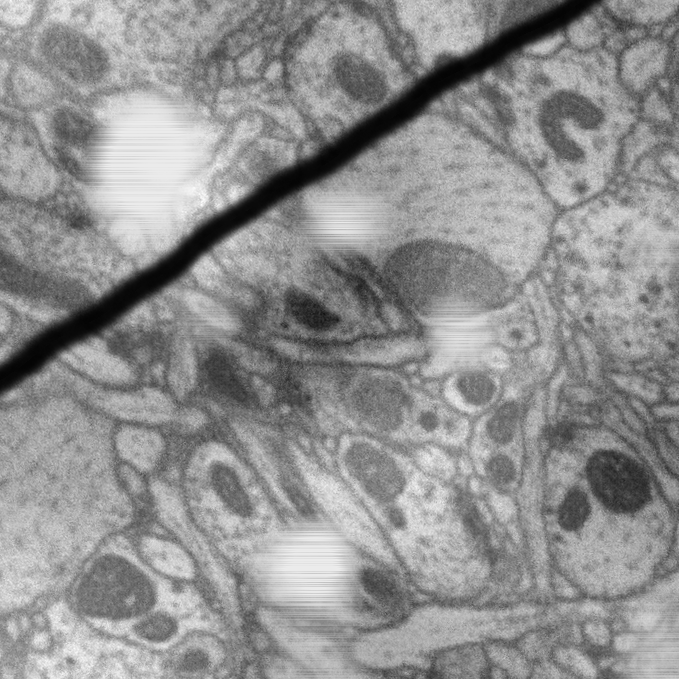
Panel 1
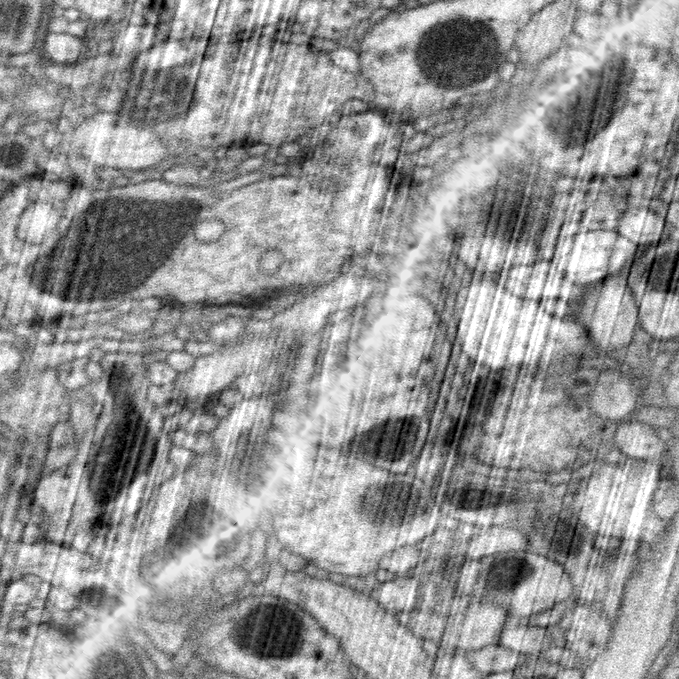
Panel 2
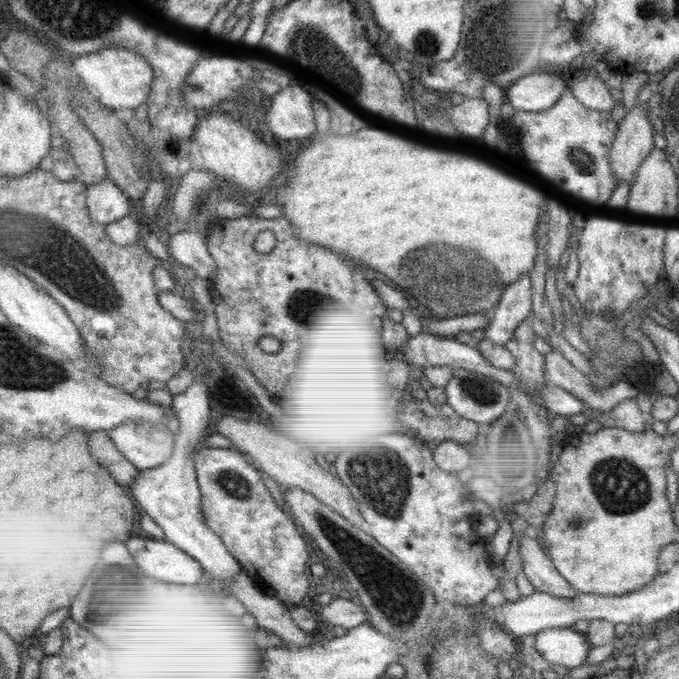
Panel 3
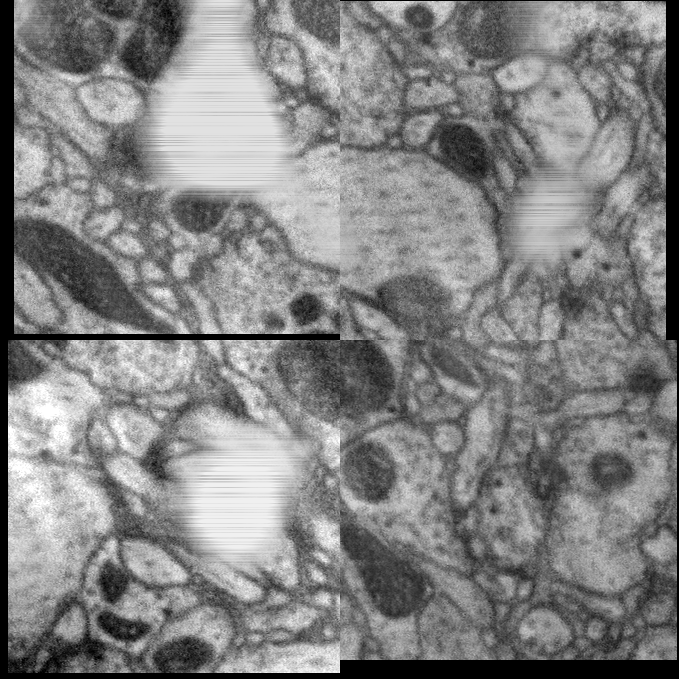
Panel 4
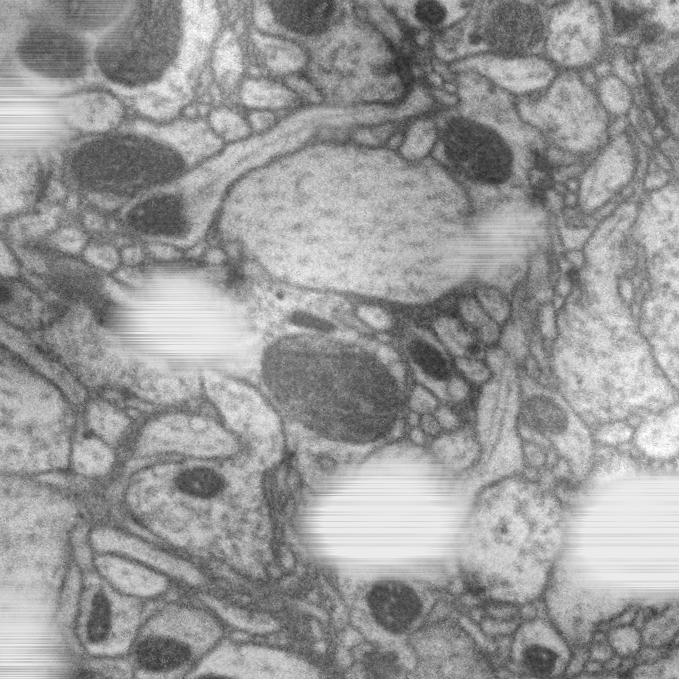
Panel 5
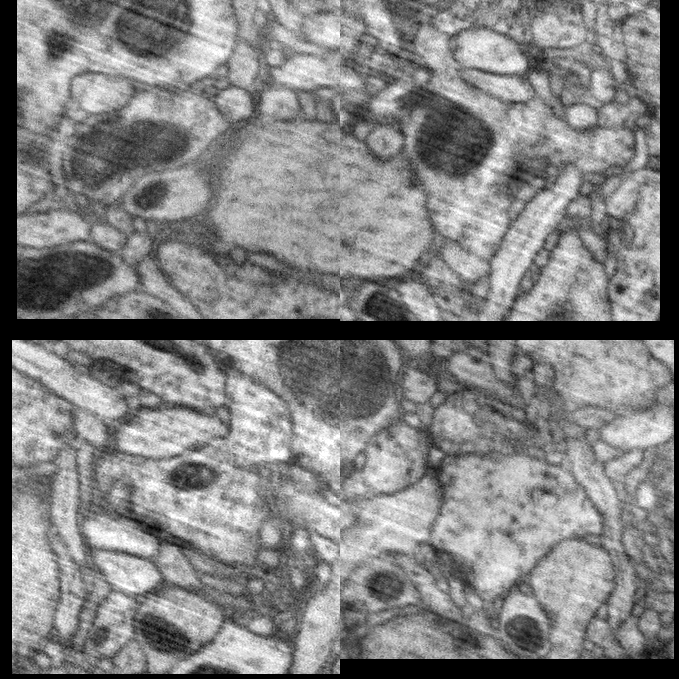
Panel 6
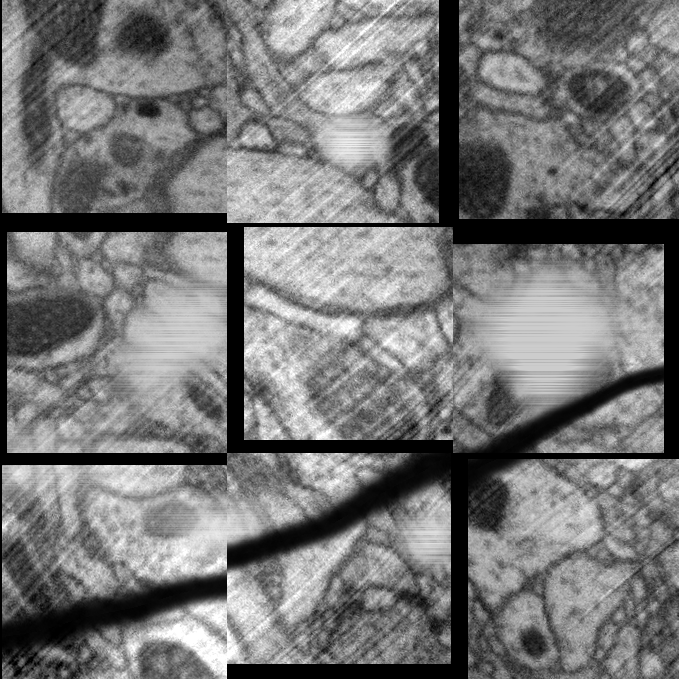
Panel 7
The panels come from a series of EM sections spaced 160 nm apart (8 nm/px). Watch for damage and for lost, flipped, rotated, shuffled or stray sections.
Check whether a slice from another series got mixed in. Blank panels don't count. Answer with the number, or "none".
2

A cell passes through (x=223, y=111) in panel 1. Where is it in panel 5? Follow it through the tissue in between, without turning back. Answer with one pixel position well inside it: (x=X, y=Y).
(x=281, y=57)

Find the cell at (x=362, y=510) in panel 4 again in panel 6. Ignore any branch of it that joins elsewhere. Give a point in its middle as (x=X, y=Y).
(x=396, y=458)

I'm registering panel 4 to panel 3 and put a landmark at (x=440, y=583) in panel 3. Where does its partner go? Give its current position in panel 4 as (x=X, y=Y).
(x=435, y=570)

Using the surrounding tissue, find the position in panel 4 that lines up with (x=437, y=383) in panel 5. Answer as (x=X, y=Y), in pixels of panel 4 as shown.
(x=434, y=363)

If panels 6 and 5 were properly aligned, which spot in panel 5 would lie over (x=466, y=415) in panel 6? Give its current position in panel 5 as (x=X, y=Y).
(x=471, y=436)

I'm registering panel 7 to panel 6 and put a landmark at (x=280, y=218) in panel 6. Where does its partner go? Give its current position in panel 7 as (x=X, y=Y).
(x=285, y=237)

